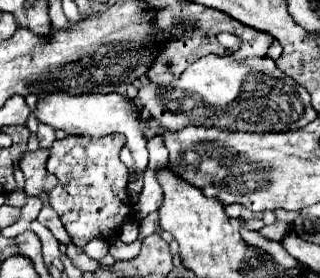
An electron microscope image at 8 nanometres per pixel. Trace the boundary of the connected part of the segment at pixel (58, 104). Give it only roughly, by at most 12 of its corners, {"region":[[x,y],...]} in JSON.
{"region":[[119,93],[61,95],[37,101],[39,123],[69,135],[121,133],[143,189],[148,165],[145,119]]}

